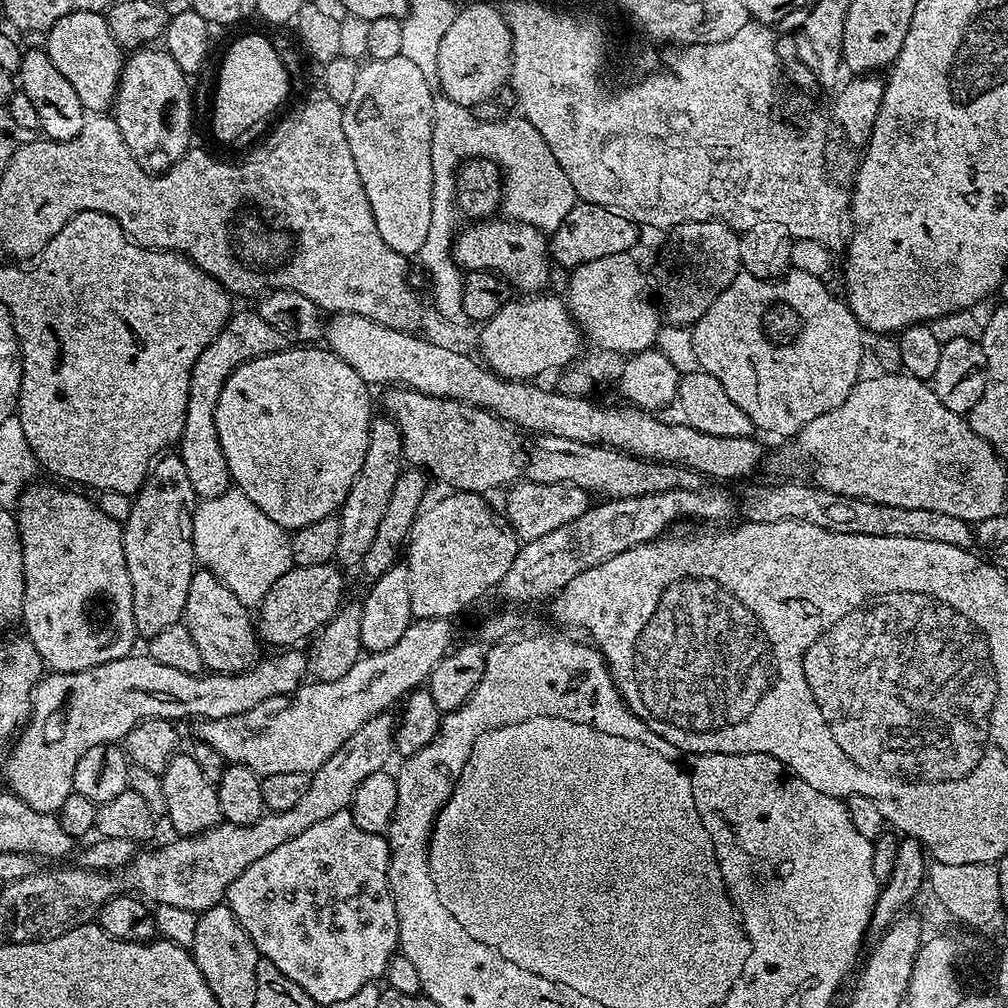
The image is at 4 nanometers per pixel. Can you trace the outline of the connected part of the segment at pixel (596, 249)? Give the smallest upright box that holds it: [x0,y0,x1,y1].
[548,202,641,270]

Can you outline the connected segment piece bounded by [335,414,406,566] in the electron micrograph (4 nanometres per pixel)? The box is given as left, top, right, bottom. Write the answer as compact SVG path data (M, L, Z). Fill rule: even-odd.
M377 415L370 429L366 458L362 458L362 466L350 486L350 494L346 494L338 513L340 529L335 559L341 565L363 565L364 556L370 554L370 546L374 546L374 534L378 534L378 526L386 514L386 506L390 506L390 494L394 494L394 486L405 464L404 443L398 426L387 415Z

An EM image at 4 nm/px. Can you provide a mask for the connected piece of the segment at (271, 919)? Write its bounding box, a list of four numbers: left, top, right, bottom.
[226,810,400,1006]

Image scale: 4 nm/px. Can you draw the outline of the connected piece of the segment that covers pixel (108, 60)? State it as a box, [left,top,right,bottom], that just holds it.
[46,12,125,114]

